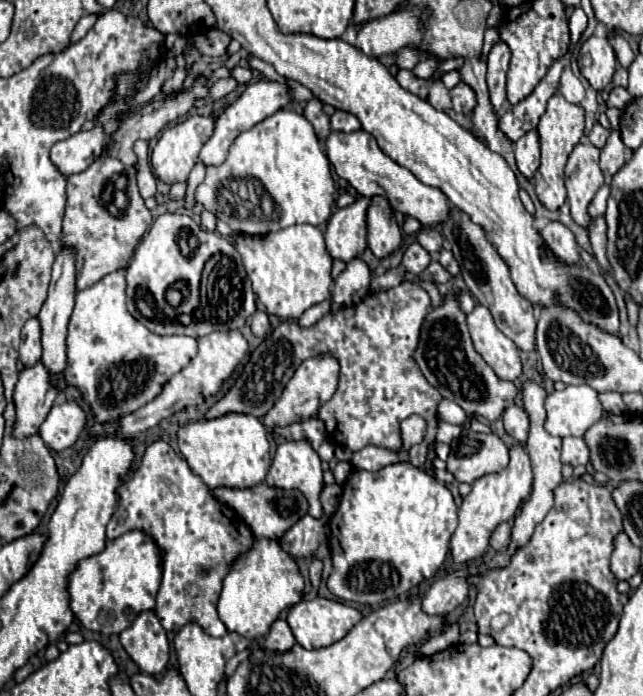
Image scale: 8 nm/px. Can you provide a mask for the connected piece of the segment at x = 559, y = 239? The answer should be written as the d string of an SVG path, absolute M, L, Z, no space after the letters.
M558 220L548 222L548 226L542 230L542 238L546 240L546 246L550 248L550 252L554 252L560 260L566 260L568 264L580 262L576 236L566 224Z

